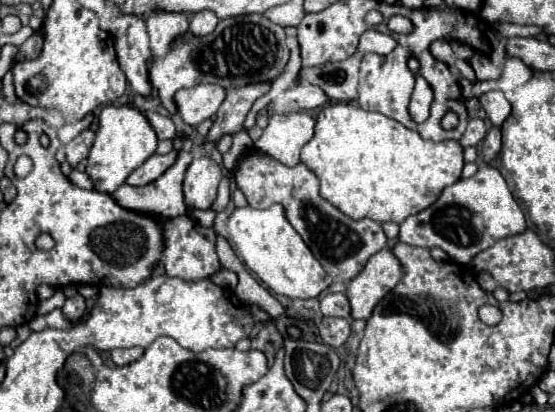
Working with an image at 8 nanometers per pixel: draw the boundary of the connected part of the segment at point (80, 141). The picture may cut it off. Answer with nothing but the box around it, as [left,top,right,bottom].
[65,130,95,168]

